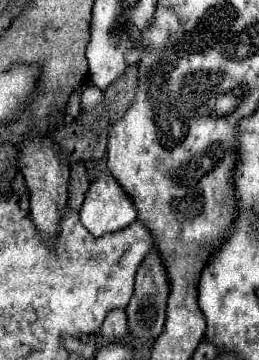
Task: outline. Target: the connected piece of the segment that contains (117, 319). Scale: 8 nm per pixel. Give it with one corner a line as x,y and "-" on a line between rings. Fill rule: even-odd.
110,309
104,323
102,323
100,333
108,341
114,341
114,339
120,339
126,331
128,331
128,319
126,319
124,309

